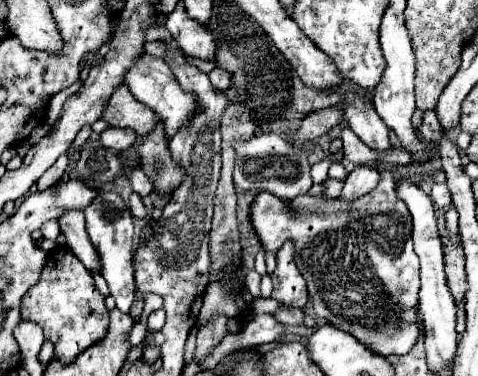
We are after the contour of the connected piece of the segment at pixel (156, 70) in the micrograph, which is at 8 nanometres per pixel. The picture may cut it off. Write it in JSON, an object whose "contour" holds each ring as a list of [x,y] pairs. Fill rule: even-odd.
{"contour":[[[139,54],[137,60],[133,62],[133,66],[125,72],[125,84],[129,86],[131,94],[135,94],[135,98],[139,98],[139,102],[151,106],[151,110],[155,110],[155,114],[165,122],[165,132],[171,138],[181,126],[189,124],[189,118],[195,114],[197,108],[197,98],[195,94],[187,94],[179,88],[179,84],[175,82],[175,76],[171,74],[169,66],[163,62],[163,58],[151,56],[151,54]]]}

